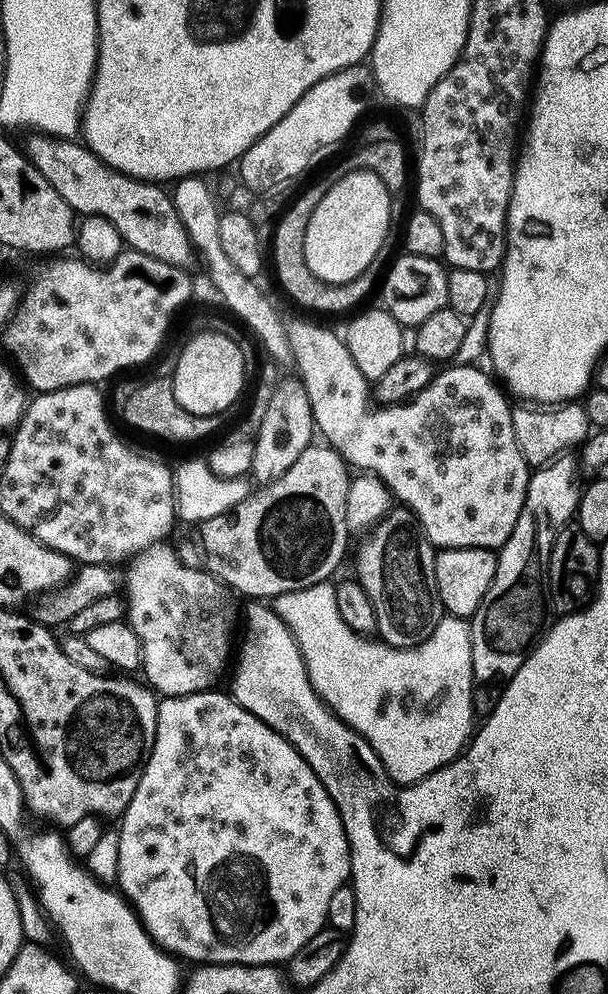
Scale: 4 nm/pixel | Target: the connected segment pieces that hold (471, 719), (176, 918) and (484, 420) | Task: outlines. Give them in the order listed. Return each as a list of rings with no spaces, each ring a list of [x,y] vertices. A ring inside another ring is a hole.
[[[331,583],[319,584],[301,592],[291,592],[285,596],[277,596],[274,601],[274,607],[276,613],[292,629],[292,637],[298,642],[300,652],[304,656],[304,664],[308,667],[310,682],[314,686],[316,693],[320,695],[321,700],[328,705],[328,709],[335,712],[336,717],[344,724],[350,725],[363,740],[367,740],[369,746],[378,754],[378,758],[382,762],[382,766],[387,770],[393,784],[407,786],[422,782],[430,774],[442,770],[448,764],[456,761],[458,757],[464,755],[474,735],[474,729],[478,724],[478,719],[476,720],[476,692],[478,693],[478,685],[474,674],[474,662],[472,661],[472,629],[469,621],[455,618],[441,619],[440,623],[436,625],[436,629],[432,631],[431,638],[425,644],[420,644],[416,648],[392,648],[389,644],[383,643],[379,639],[361,636],[352,630],[342,620],[335,596],[336,589]]]
[[[220,691],[199,692],[193,696],[170,696],[159,701],[158,734],[154,742],[154,750],[152,751],[151,758],[148,760],[146,770],[142,774],[142,782],[138,782],[138,794],[134,794],[134,802],[130,802],[130,806],[124,811],[122,817],[124,825],[119,825],[118,828],[121,838],[118,888],[130,901],[132,907],[135,908],[136,915],[140,917],[141,924],[152,935],[153,940],[165,952],[177,958],[183,958],[185,961],[187,961],[186,959],[193,960],[193,965],[196,966],[206,964],[275,964],[277,966],[284,966],[287,965],[289,960],[293,960],[298,954],[298,950],[302,950],[302,946],[306,946],[306,942],[310,942],[310,938],[317,936],[328,924],[330,902],[333,901],[334,894],[337,894],[340,888],[345,887],[349,883],[352,875],[352,848],[348,845],[348,835],[344,829],[344,823],[340,817],[338,806],[330,798],[326,786],[322,786],[318,774],[314,774],[314,770],[308,765],[306,758],[302,758],[302,754],[287,738],[278,735],[266,722],[262,722],[257,716],[246,711],[237,700],[233,700],[227,691]]]
[[[296,320],[292,323],[289,321],[285,329],[290,342],[290,348],[294,354],[294,368],[300,371],[300,376],[304,379],[302,389],[308,398],[309,406],[312,408],[315,427],[318,429],[319,435],[324,435],[328,439],[325,441],[340,453],[344,463],[353,469],[361,468],[358,469],[361,473],[377,476],[386,485],[393,497],[399,503],[401,500],[404,503],[401,505],[416,517],[419,527],[424,535],[427,536],[433,548],[437,550],[445,548],[487,548],[489,550],[499,550],[503,548],[504,543],[510,538],[510,534],[514,534],[514,526],[518,526],[518,518],[522,514],[522,506],[526,506],[528,483],[532,481],[530,465],[526,462],[526,458],[518,446],[518,434],[514,430],[514,418],[512,417],[514,408],[513,405],[508,405],[509,397],[506,395],[505,389],[487,371],[484,373],[480,368],[452,368],[456,366],[448,366],[445,367],[448,368],[445,372],[443,369],[437,375],[430,387],[424,389],[423,392],[419,392],[411,400],[403,404],[376,406],[373,412],[368,412],[371,410],[372,404],[374,405],[374,392],[370,387],[370,381],[362,374],[362,370],[358,370],[358,366],[350,354],[347,343],[341,337],[339,340],[330,329],[319,328],[316,324],[307,324],[304,320]]]

